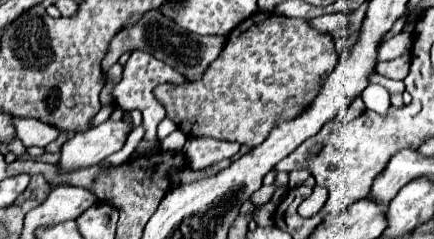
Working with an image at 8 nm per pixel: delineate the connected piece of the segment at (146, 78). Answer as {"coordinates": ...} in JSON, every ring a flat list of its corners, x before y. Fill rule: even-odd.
{"coordinates":[[140,50,132,52,130,60,128,60,126,66,124,66,124,72,122,72,120,82,118,82,118,84,114,86,114,90,112,90,112,96,114,96,116,106,120,106,120,108,124,108,124,110,134,110,134,108,138,108,138,110,142,112,142,126,144,126,144,130,146,130,142,140,146,140,146,142,150,142,150,144,156,144,156,142,158,142,156,126,158,126,160,120,166,118,164,106,154,98,152,90,154,90,158,84,162,84,162,82,182,82,182,80,186,80,182,74,178,74,176,70,172,70,170,66,166,66,164,62,160,62,160,60,156,59,152,54,140,52]]}

